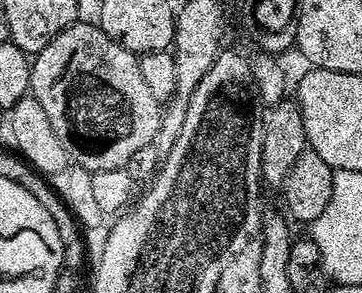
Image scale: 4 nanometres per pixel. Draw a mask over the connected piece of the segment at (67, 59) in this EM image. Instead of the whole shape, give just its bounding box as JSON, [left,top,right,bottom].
[29,19,163,174]

